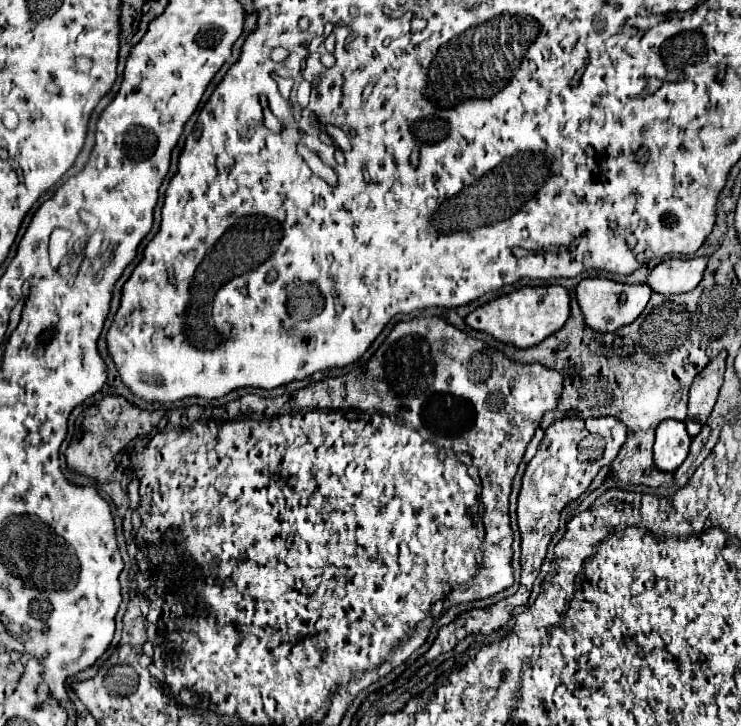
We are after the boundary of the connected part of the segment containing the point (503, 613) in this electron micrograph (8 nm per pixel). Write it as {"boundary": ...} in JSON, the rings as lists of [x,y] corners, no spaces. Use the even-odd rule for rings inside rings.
{"boundary":[[[565,418],[555,422],[547,428],[537,454],[529,462],[521,492],[519,492],[519,530],[521,530],[521,586],[515,598],[507,598],[501,604],[491,606],[489,610],[471,610],[469,614],[461,616],[463,630],[471,634],[485,634],[493,636],[499,628],[507,626],[515,606],[525,606],[531,594],[531,584],[539,574],[539,568],[545,560],[547,546],[557,532],[559,516],[565,506],[569,506],[573,500],[577,500],[593,482],[597,472],[603,466],[609,466],[617,454],[619,448],[625,444],[627,428],[623,422],[615,418],[595,418],[595,420],[581,420],[581,418]],[[489,614],[489,618],[487,618]]]}

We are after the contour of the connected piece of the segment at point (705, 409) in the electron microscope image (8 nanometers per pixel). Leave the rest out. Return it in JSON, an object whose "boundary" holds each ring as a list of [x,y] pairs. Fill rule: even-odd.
{"boundary":[[[721,352],[717,358],[713,358],[703,372],[695,378],[689,390],[689,416],[685,420],[687,434],[695,438],[703,424],[707,422],[713,404],[717,400],[719,388],[723,384],[723,372],[725,372],[725,352]]]}

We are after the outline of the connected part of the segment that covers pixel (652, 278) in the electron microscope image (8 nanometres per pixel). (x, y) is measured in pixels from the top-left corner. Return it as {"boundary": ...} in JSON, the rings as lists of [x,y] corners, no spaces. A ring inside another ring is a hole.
{"boundary":[[[675,258],[657,264],[647,276],[647,286],[657,294],[691,292],[703,278],[707,258]]]}

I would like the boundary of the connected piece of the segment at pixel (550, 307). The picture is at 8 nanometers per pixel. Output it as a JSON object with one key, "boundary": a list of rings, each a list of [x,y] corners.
{"boundary":[[[541,286],[541,288],[521,288],[507,296],[499,296],[477,310],[473,310],[465,324],[473,330],[485,332],[503,344],[511,344],[515,348],[531,348],[543,342],[547,336],[555,334],[565,320],[569,318],[569,294],[561,286]]]}

